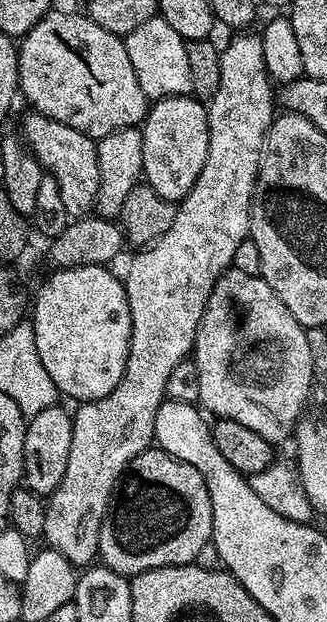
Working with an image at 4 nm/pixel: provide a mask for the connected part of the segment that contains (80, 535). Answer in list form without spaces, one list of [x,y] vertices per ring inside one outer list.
[[[239,33],[235,40],[226,48],[225,46],[219,52],[219,60],[221,61],[221,85],[217,89],[217,93],[209,101],[207,107],[207,124],[209,125],[209,153],[205,165],[201,169],[201,173],[197,177],[197,181],[193,185],[193,189],[185,196],[178,204],[175,216],[173,217],[173,225],[169,225],[169,229],[165,229],[165,233],[160,239],[154,243],[142,248],[138,252],[139,255],[127,267],[127,275],[125,274],[125,286],[127,288],[127,304],[131,310],[131,348],[129,349],[129,357],[125,365],[125,373],[121,377],[121,381],[117,381],[117,385],[113,389],[113,393],[109,393],[100,399],[88,399],[78,404],[79,408],[74,408],[71,424],[73,425],[73,445],[69,445],[69,465],[65,465],[65,477],[61,477],[61,485],[57,485],[57,489],[46,500],[45,506],[45,529],[43,530],[42,538],[47,539],[46,546],[52,551],[61,553],[61,557],[65,557],[71,562],[76,569],[86,568],[88,565],[96,562],[99,554],[99,534],[101,533],[101,525],[103,518],[107,516],[107,506],[111,504],[111,497],[115,494],[115,484],[119,482],[123,475],[123,470],[133,461],[133,457],[137,457],[141,452],[146,451],[152,446],[155,437],[155,418],[157,417],[157,409],[162,405],[166,385],[169,380],[169,373],[176,368],[177,364],[186,360],[192,354],[195,345],[195,334],[199,328],[201,317],[207,308],[209,301],[209,293],[213,289],[213,285],[223,276],[223,272],[232,266],[234,261],[234,253],[237,250],[237,245],[241,241],[245,241],[251,234],[251,194],[255,191],[255,179],[259,175],[259,156],[263,153],[263,139],[267,135],[267,130],[271,127],[271,120],[276,114],[277,108],[271,99],[267,99],[271,95],[271,87],[273,88],[272,80],[269,78],[265,69],[265,53],[261,53],[261,41],[259,35],[247,35],[251,33]]]

